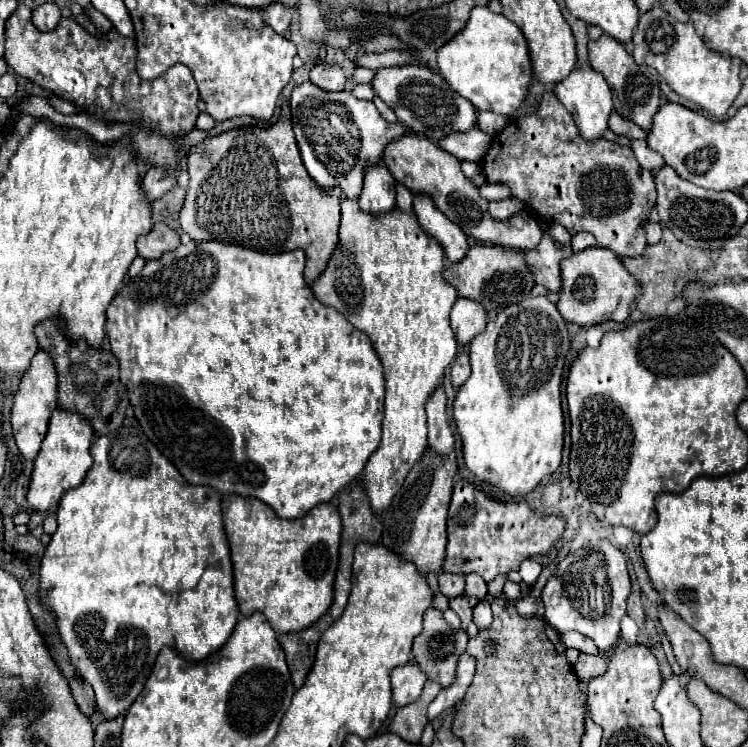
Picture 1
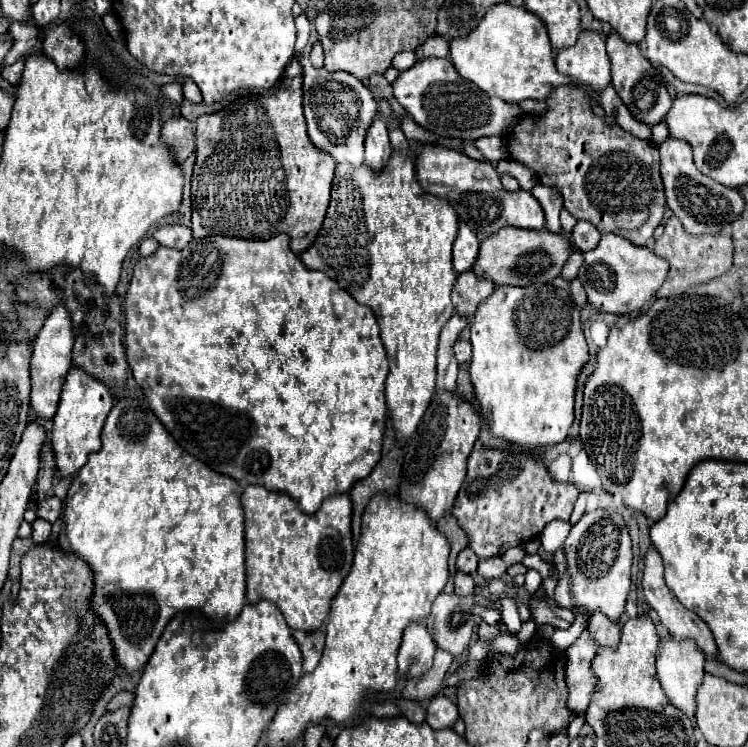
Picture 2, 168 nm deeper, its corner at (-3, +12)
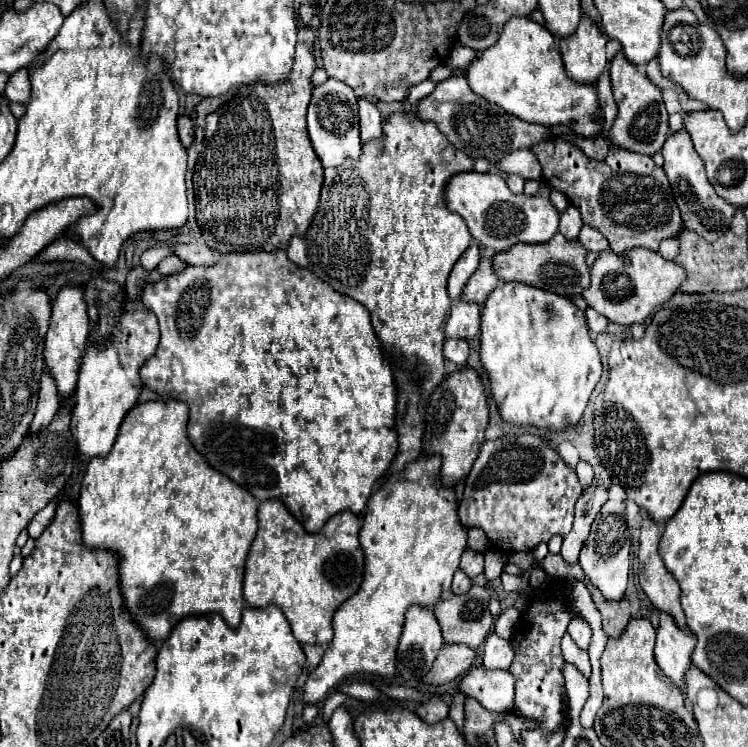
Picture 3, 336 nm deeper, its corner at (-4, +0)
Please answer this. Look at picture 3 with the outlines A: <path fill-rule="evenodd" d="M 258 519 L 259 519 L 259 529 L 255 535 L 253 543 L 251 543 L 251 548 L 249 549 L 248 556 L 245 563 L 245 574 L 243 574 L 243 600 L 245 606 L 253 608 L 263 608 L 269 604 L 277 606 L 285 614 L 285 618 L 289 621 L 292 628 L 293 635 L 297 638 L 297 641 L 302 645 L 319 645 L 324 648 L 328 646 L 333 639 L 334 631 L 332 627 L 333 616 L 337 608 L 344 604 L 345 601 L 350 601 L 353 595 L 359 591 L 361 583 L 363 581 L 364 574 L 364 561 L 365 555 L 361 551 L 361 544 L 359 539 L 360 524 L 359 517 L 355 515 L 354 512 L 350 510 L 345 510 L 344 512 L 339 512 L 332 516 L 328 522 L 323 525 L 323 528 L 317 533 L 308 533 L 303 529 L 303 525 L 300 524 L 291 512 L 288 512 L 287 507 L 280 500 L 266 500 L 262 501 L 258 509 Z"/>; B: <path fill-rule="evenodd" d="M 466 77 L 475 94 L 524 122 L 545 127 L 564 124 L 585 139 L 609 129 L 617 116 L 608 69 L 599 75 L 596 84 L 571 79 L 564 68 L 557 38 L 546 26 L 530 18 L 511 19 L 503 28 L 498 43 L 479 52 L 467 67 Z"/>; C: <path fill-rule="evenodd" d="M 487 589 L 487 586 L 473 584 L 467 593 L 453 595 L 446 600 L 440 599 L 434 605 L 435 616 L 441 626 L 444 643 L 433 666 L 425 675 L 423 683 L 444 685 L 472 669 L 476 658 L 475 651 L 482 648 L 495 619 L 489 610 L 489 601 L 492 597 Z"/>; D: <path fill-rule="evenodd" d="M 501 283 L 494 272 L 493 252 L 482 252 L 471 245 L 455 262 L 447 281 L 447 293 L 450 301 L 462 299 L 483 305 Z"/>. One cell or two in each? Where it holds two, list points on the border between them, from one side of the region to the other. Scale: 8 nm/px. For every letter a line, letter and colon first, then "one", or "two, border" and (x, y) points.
A: one
B: two, border (596, 84), (598, 104), (603, 113), (604, 128)
C: two, border (444, 643), (465, 643), (475, 650)
D: two, border (481, 251), (478, 265), (467, 280), (459, 296), (460, 298)

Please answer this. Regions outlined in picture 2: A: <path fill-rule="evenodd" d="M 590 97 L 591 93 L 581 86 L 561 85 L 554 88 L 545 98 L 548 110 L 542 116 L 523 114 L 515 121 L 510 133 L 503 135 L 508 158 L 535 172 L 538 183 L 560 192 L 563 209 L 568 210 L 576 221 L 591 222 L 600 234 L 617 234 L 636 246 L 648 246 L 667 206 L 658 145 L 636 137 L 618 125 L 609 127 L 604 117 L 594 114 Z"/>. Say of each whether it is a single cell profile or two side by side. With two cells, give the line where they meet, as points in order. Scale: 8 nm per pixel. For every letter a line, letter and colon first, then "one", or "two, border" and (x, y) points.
A: one

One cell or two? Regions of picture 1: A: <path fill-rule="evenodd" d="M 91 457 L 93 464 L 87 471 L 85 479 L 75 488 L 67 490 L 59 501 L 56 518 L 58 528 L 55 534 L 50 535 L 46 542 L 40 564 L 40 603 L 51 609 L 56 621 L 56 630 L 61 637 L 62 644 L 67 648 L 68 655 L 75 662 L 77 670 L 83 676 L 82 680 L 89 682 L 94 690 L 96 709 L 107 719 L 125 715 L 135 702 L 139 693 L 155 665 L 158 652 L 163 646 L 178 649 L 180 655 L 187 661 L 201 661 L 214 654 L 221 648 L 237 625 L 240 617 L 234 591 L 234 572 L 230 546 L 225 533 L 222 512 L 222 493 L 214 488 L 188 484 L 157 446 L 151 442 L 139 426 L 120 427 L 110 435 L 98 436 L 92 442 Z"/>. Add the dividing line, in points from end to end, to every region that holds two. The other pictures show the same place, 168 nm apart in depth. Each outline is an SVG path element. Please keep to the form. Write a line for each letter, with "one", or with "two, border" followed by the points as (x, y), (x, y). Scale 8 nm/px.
A: one

